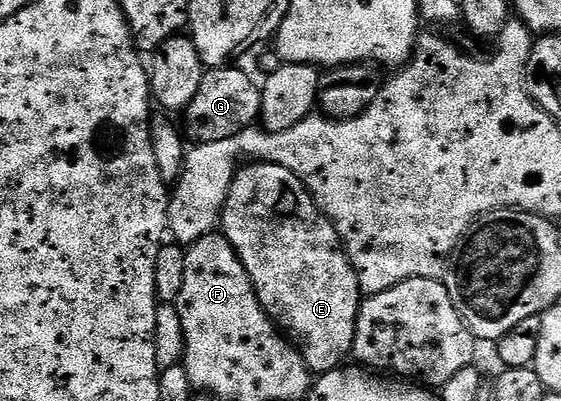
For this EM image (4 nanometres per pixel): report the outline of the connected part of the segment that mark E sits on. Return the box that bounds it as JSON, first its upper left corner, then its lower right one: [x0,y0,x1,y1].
[220,161,363,375]

